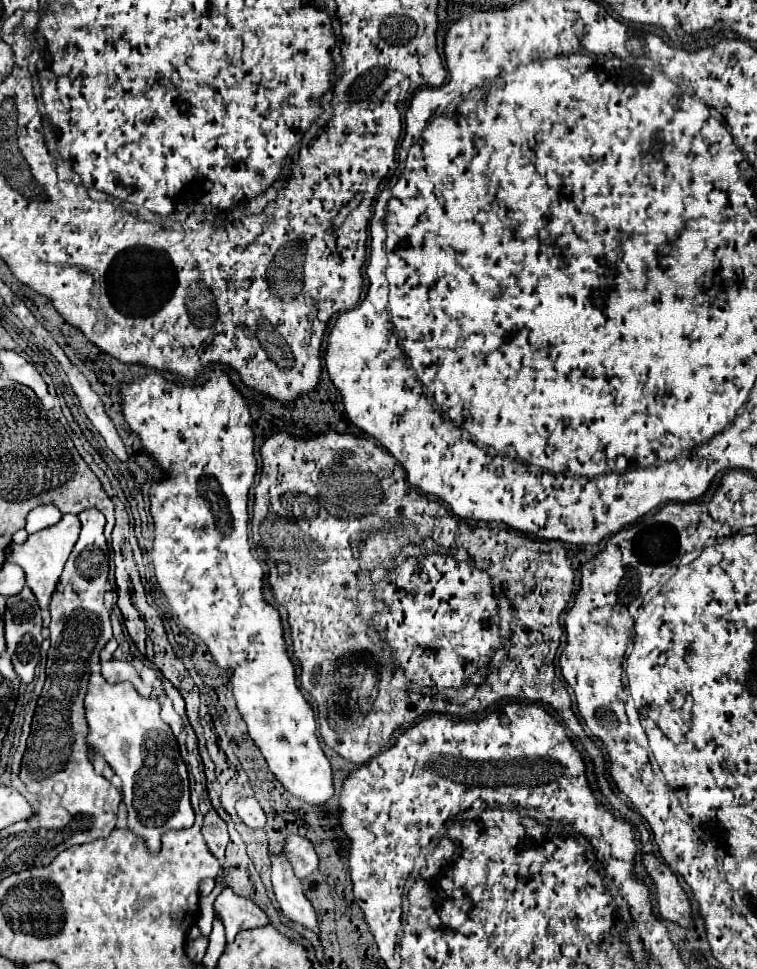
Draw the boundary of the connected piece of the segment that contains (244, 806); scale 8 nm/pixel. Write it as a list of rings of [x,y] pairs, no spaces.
[[[241,798],[237,802],[237,814],[249,828],[263,828],[265,826],[265,812],[255,798]]]

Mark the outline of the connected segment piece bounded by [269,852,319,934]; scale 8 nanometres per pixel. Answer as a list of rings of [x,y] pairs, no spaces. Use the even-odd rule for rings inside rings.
[[[269,852],[269,858],[271,858],[271,882],[273,882],[273,890],[275,890],[275,896],[277,896],[277,902],[283,910],[283,914],[289,920],[299,922],[305,928],[319,934],[315,910],[301,890],[301,882],[293,874],[291,862],[287,860],[287,856],[283,852],[279,852],[279,854]]]

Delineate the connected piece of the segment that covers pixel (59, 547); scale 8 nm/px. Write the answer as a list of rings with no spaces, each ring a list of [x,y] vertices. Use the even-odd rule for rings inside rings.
[[[65,514],[61,518],[59,524],[51,526],[51,528],[45,528],[43,532],[37,532],[37,534],[31,534],[27,538],[25,544],[11,544],[9,546],[9,554],[7,554],[7,560],[13,562],[13,564],[19,564],[25,572],[25,582],[27,586],[33,590],[41,610],[49,608],[49,602],[51,602],[51,596],[55,592],[55,586],[59,582],[59,576],[63,572],[63,566],[71,554],[71,548],[75,544],[79,536],[79,518],[78,516],[71,516],[71,514]]]

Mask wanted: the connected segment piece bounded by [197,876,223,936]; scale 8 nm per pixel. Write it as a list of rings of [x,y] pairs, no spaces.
[[[215,878],[215,888],[213,892],[207,896],[207,898],[201,898],[201,914],[199,914],[199,920],[197,920],[197,926],[201,928],[201,934],[203,936],[209,936],[211,934],[211,928],[213,928],[213,900],[215,896],[221,894],[223,890],[223,884],[219,884],[219,878]]]

